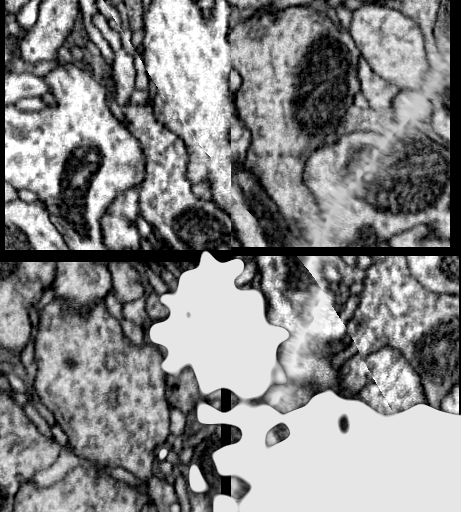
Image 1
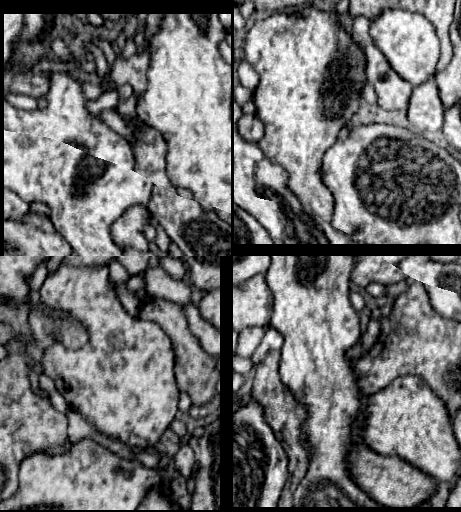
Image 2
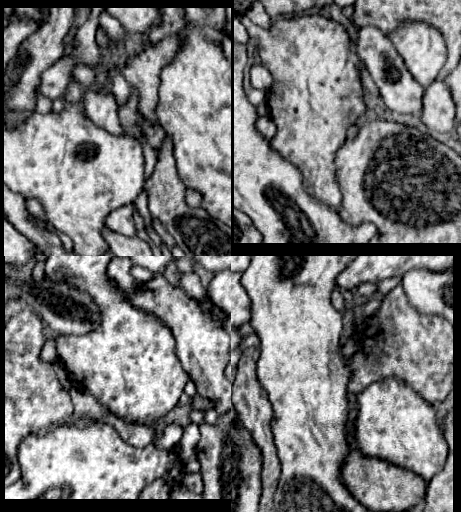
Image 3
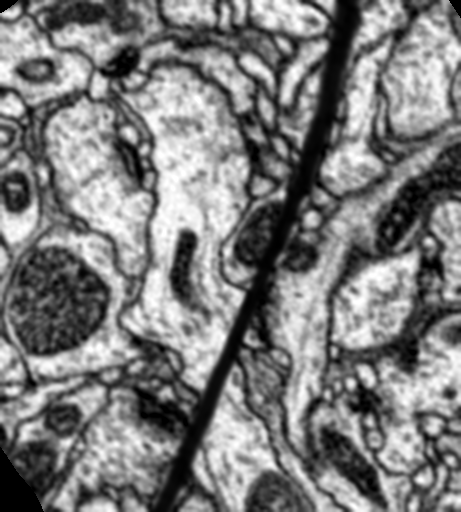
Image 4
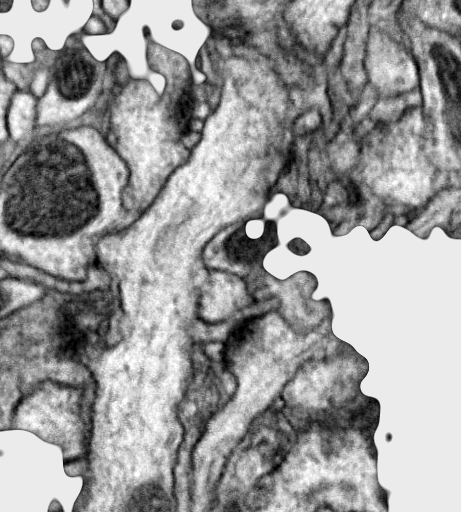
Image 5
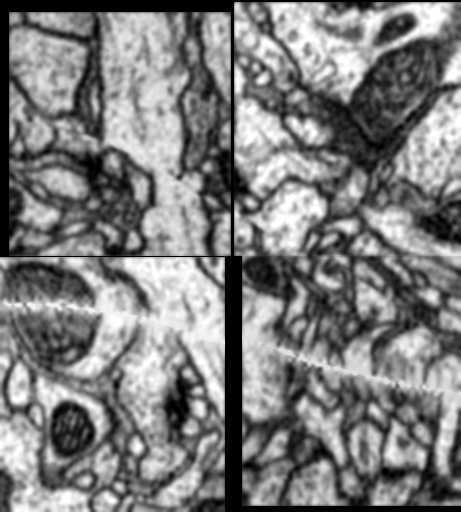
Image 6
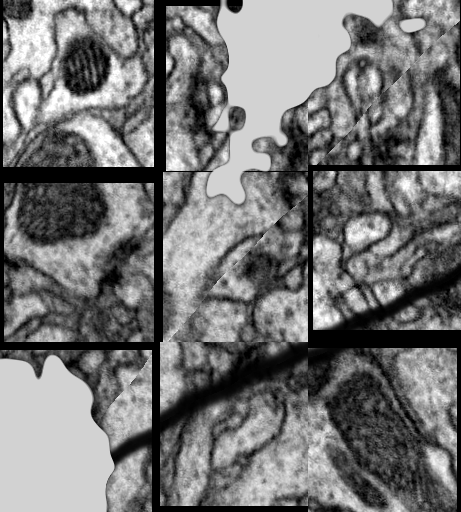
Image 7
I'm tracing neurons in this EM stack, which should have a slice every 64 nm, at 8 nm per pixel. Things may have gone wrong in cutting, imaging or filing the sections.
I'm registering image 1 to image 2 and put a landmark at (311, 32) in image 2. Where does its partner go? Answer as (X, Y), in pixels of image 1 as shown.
(296, 33)

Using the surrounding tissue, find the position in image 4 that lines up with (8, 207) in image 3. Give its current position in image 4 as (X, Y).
(366, 80)

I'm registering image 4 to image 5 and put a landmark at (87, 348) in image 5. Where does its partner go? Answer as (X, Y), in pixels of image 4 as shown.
(179, 417)

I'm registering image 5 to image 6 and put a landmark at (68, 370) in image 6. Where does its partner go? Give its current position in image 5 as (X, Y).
(66, 133)

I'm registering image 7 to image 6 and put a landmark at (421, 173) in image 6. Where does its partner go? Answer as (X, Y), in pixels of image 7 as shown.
(409, 352)

